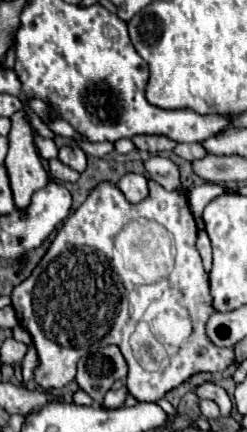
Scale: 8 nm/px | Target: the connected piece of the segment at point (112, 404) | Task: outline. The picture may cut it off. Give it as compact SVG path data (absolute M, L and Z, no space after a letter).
M122 386L120 390L110 390L104 396L104 406L108 406L108 408L122 408L126 404L126 398L128 398L128 388L126 386Z

